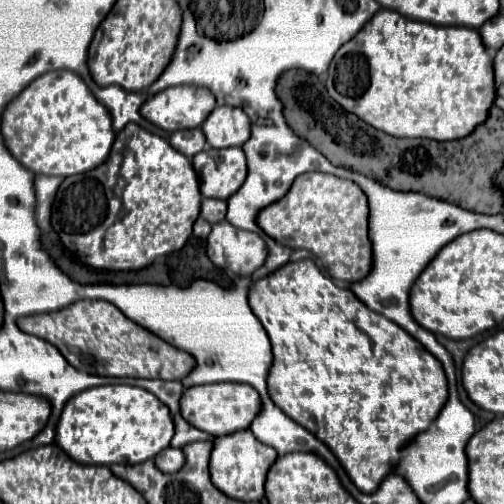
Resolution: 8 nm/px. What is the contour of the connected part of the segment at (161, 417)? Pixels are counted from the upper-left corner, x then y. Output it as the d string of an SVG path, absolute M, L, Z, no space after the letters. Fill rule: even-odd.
M99 385L71 397L55 429L55 445L83 465L143 463L169 447L175 433L167 407L155 395L131 385Z

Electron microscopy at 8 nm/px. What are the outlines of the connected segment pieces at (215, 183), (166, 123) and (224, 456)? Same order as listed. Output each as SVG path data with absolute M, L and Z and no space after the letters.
M241 147L201 151L193 157L193 169L199 175L201 195L215 199L229 199L243 185L247 175Z
M169 87L165 91L149 97L139 113L165 131L193 129L199 127L211 109L215 107L215 97L203 87Z
M249 429L235 431L231 435L215 437L211 459L209 459L211 481L221 493L225 493L231 499L261 501L263 495L265 495L267 469L275 459L277 459L275 449L271 449L269 445L263 445L261 441L257 441L255 435Z

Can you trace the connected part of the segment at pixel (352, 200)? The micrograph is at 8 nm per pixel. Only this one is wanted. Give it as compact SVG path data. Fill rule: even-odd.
M313 171L299 175L287 195L263 207L255 221L277 243L289 249L299 247L315 253L333 279L355 283L367 277L371 269L367 219L367 197L353 181Z

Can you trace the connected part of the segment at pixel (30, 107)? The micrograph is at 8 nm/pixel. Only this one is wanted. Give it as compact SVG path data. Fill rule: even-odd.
M49 71L31 81L3 111L1 135L9 153L29 171L75 175L99 167L115 141L109 111L73 71Z

